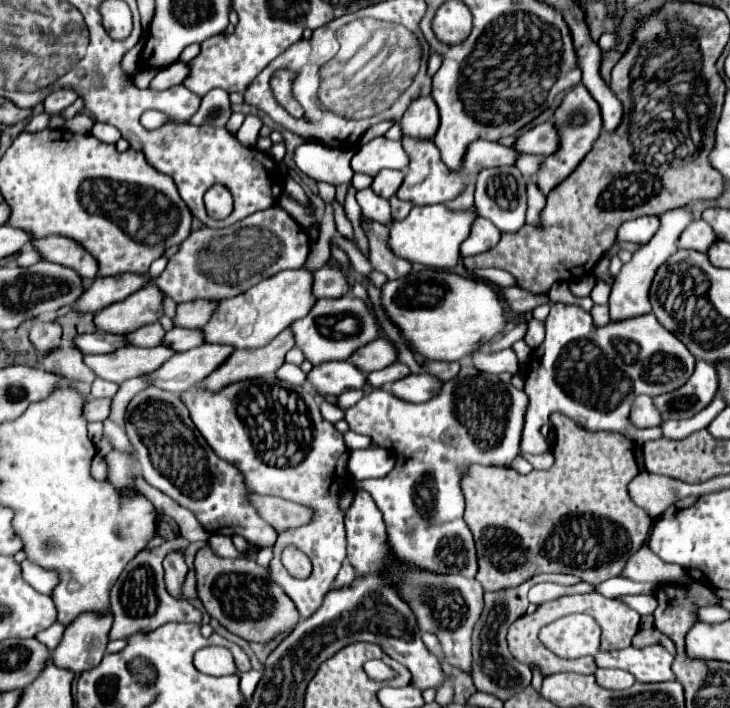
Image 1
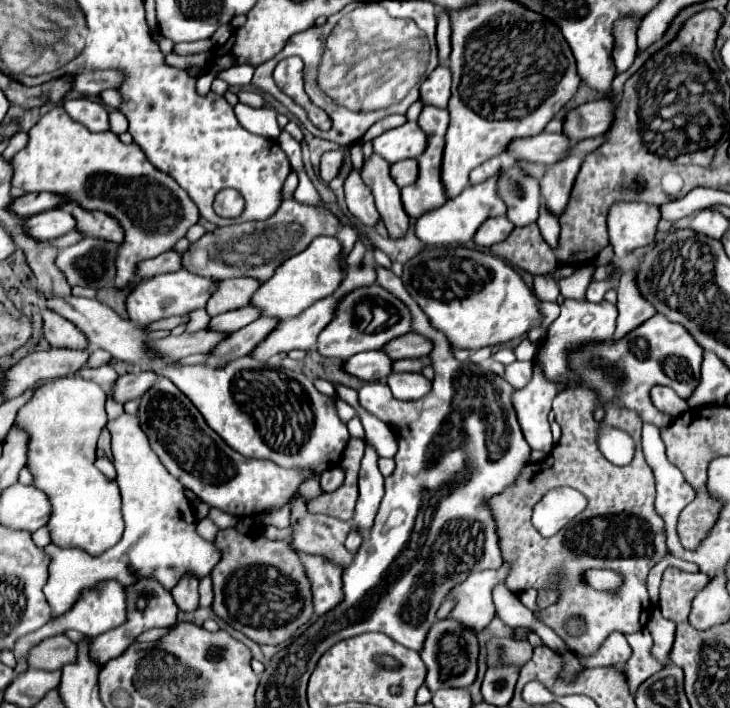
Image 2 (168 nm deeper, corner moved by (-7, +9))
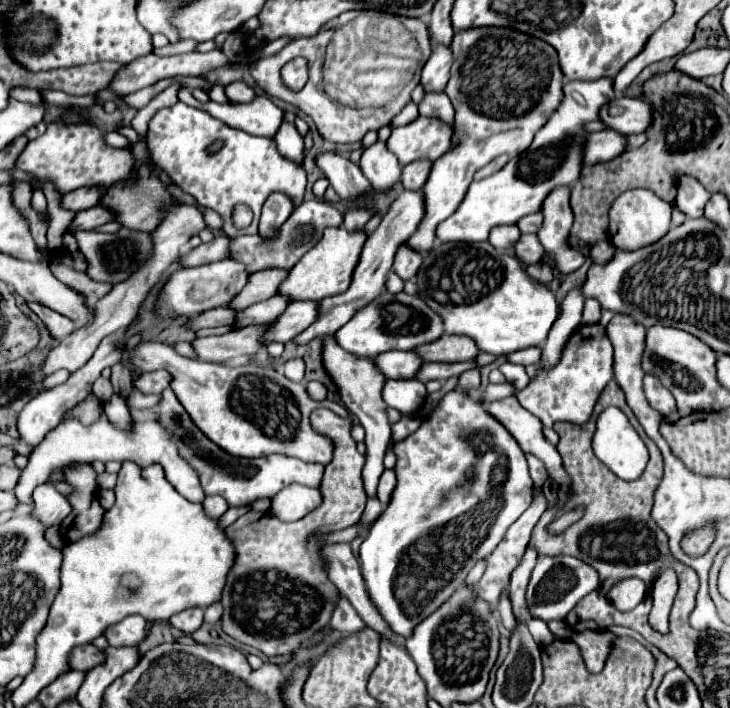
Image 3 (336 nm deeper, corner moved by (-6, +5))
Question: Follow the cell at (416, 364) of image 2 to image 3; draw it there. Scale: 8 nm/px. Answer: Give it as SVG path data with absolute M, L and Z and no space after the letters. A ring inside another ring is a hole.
M465 361L465 363L425 363L421 367L421 371L417 373L417 379L427 383L431 379L439 379L439 381L445 381L449 377L455 377L455 375L461 375L463 371L467 369L477 369L479 365L475 361Z

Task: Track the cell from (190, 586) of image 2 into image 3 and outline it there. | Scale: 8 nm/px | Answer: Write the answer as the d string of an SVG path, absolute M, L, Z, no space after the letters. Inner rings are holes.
M197 607L197 609L187 609L183 613L177 613L175 617L169 619L169 623L175 629L179 629L179 631L189 635L189 633L193 633L193 631L197 631L201 627L201 623L203 623L203 609Z

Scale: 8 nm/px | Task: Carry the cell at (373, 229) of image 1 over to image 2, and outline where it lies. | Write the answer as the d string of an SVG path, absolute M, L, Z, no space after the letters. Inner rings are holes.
M352 171L346 177L344 191L346 191L348 211L356 219L360 219L366 227L376 227L376 223L380 221L380 213L376 211L374 197L372 197L370 189L364 185L364 181L360 179L360 173L358 171Z

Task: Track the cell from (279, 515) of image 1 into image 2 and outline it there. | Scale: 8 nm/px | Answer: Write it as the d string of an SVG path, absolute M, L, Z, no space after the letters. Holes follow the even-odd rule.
M294 499L290 509L290 529L296 549L324 555L342 567L348 567L352 563L354 555L344 547L344 539L350 533L350 523L320 513L308 513L306 501Z

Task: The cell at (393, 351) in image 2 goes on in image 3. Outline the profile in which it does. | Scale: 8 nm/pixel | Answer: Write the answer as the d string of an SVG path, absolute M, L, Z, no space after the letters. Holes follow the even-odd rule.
M443 335L439 341L421 345L415 349L425 361L473 361L479 355L479 349L471 337L463 335Z

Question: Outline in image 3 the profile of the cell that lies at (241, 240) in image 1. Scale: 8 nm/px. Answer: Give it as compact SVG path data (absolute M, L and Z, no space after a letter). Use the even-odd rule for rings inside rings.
M303 201L293 213L291 217L283 223L281 227L281 235L275 241L265 241L261 235L243 235L233 239L231 243L231 257L245 263L251 273L267 269L267 267L281 267L281 269L291 269L309 249L313 249L319 239L323 237L323 231L327 227L339 227L343 223L343 215L329 205L327 201Z

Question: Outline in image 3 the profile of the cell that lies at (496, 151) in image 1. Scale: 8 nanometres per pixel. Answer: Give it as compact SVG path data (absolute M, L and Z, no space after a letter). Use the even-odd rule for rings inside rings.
M605 129L601 133L591 133L587 137L587 145L583 151L585 165L605 163L611 161L611 157L619 157L627 149L627 137L621 133L615 133L613 129Z

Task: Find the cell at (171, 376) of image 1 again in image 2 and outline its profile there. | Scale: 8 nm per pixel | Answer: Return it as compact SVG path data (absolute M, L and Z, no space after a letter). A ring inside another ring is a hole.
M260 317L252 325L246 325L244 329L230 333L224 341L220 341L220 345L216 345L216 349L212 349L212 355L218 359L216 367L222 367L242 355L248 355L276 325L278 319Z

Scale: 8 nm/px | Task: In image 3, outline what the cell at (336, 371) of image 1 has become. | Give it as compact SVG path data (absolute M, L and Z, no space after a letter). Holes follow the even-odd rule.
M387 351L377 355L375 361L387 379L413 379L425 365L415 351Z

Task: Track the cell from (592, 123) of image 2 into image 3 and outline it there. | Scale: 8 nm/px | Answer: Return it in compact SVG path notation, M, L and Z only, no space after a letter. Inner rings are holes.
M617 97L603 105L601 121L625 135L643 133L651 127L651 105L643 97Z

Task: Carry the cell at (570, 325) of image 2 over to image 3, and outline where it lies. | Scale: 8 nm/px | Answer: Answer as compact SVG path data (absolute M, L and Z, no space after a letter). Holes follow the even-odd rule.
M583 325L567 341L563 359L551 371L537 371L537 377L517 393L519 403L545 427L557 421L583 425L589 421L599 393L613 377L613 347L601 325Z

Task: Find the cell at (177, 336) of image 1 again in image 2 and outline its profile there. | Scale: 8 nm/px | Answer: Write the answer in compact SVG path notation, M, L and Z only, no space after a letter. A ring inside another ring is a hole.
M248 305L248 307L242 307L242 309L234 309L234 311L228 311L228 313L222 313L222 315L212 317L210 323L208 323L208 329L232 333L232 331L242 329L244 325L252 323L258 317L260 317L260 311Z

